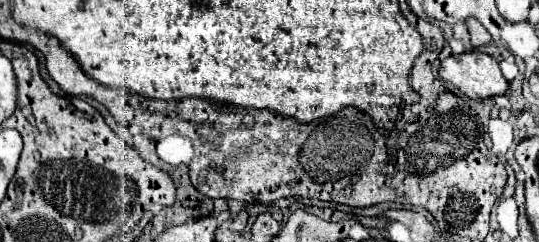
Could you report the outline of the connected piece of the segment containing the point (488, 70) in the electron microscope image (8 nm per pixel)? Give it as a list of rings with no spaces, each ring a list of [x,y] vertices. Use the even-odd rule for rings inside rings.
[[[477,50],[449,56],[439,66],[439,76],[457,86],[471,100],[505,94],[509,82],[503,78],[499,62]]]

